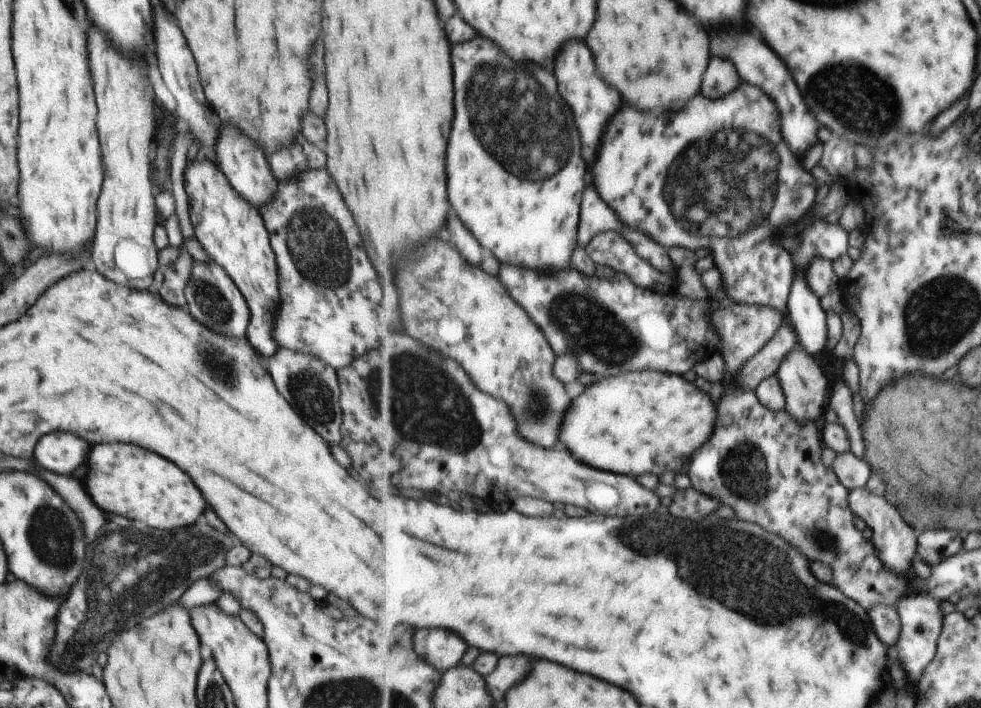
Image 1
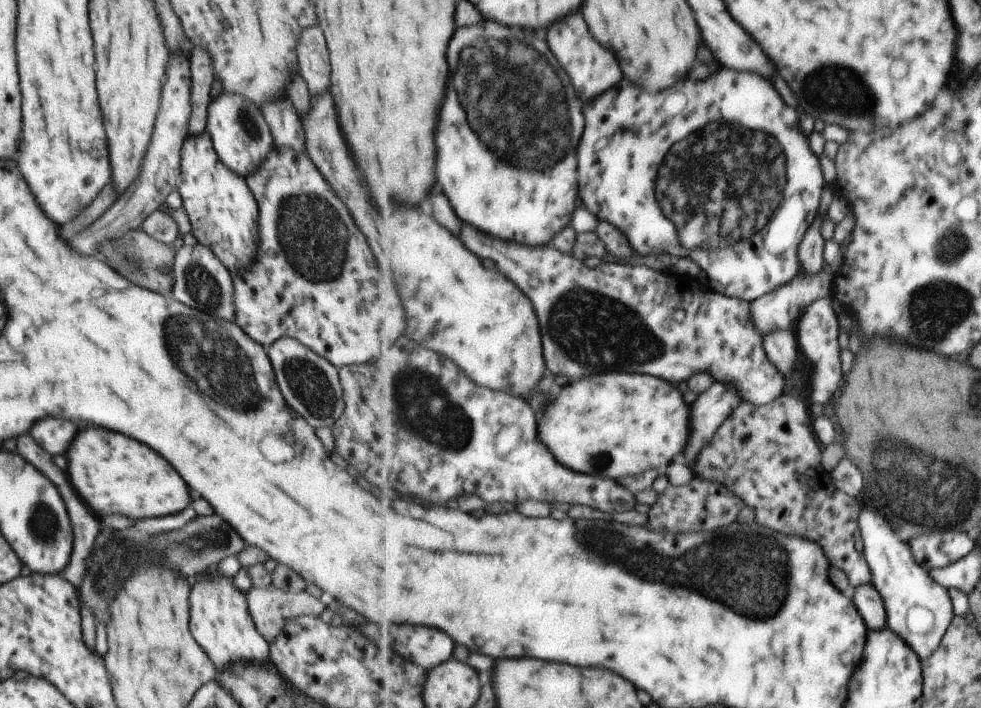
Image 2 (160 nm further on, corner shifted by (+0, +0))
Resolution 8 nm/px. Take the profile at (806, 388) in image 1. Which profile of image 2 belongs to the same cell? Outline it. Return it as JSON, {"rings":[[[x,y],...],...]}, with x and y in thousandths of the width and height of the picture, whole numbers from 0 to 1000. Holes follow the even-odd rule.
{"rings":[[[804,465],[784,469],[780,475],[780,494],[784,497],[784,508],[788,508],[788,514],[792,514],[796,525],[800,525],[800,531],[806,531],[814,508],[812,497],[818,499],[810,472],[806,472]]]}

